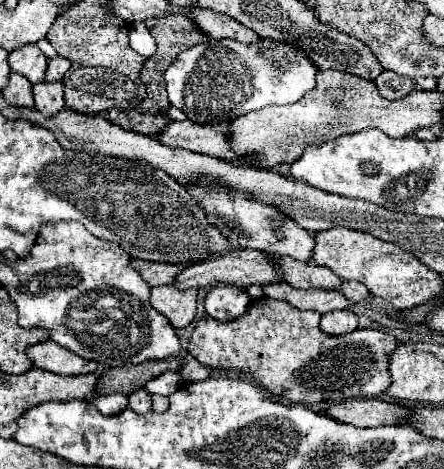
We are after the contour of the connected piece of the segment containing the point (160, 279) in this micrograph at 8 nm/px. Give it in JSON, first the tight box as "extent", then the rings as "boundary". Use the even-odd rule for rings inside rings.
{"extent":[130,260,186,286],"boundary":[[[132,260],[130,266],[138,270],[138,274],[148,282],[148,286],[164,286],[174,282],[174,274],[178,270],[184,270],[186,266],[168,266],[162,262],[142,262],[142,260]]]}

